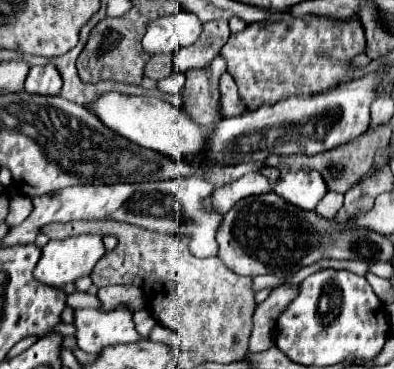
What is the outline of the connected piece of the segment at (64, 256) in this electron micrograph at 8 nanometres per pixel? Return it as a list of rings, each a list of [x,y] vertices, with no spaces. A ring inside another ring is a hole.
[[[76,235],[62,241],[48,241],[34,269],[40,283],[62,287],[92,273],[104,255],[102,235]]]

